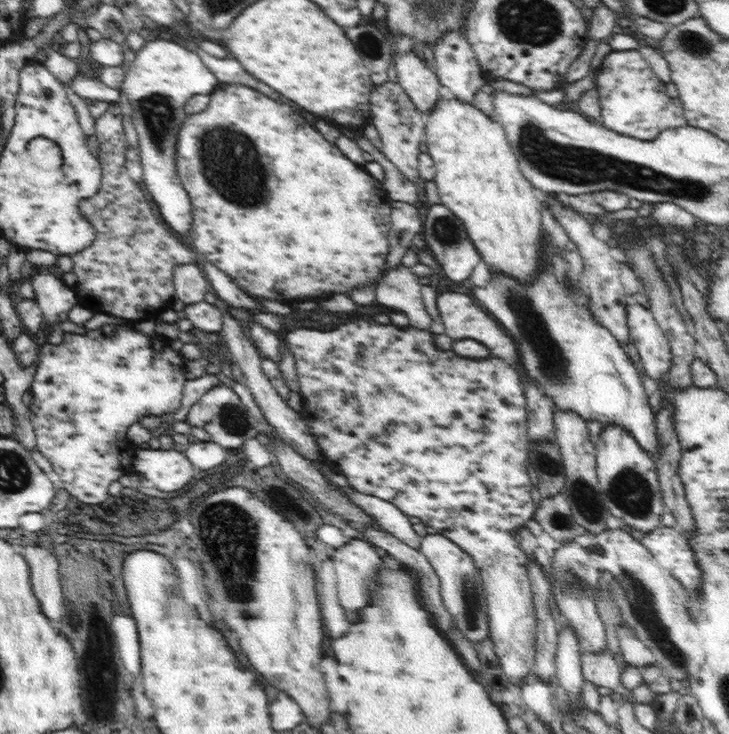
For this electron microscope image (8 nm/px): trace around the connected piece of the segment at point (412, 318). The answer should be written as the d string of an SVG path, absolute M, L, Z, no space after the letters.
M396 263L377 284L375 302L404 313L413 327L430 328L431 318L422 304L421 286L410 267Z

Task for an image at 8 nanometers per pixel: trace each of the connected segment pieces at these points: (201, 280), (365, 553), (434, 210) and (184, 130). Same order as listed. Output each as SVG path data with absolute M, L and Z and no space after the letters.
M180 264L174 268L174 286L176 296L184 304L196 304L204 301L211 290L210 283L198 264Z
M350 540L346 546L342 546L340 550L334 552L332 562L334 562L334 569L336 576L338 576L338 599L340 607L344 610L362 610L366 606L371 606L373 603L370 595L374 593L374 576L376 576L376 568L382 564L384 558L378 556L378 552L366 544L364 540Z
M442 204L429 206L428 214L423 218L422 235L425 240L425 248L431 251L439 266L444 270L444 274L454 282L468 280L474 267L483 261L480 253L474 247L474 243L470 241L464 223Z
M219 83L218 88L209 95L208 107L203 112L192 114L184 120L176 141L176 172L178 172L182 186L190 194L190 202L192 202L190 238L192 238L192 244L197 252L203 254L208 262L225 272L240 289L246 291L250 296L270 298L270 300L280 300L280 302L296 300L302 296L322 296L328 292L346 294L352 288L358 288L364 284L369 285L370 280L378 280L380 272L384 268L388 268L388 230L390 230L391 222L391 211L388 206L392 200L383 189L383 183L374 179L363 167L360 170L334 144L328 144L328 140L324 140L322 134L316 132L310 126L310 122L306 122L300 114L296 114L288 104L276 102L276 100L238 83Z

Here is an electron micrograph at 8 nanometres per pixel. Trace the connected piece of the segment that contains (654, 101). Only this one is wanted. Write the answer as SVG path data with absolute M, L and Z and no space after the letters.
M638 50L611 51L602 60L596 70L595 86L602 106L602 124L608 130L614 130L618 134L636 138L638 140L654 140L664 130L687 126L683 108L678 108L674 100L666 94L666 83L660 82L654 71L648 66L648 62L642 58Z

